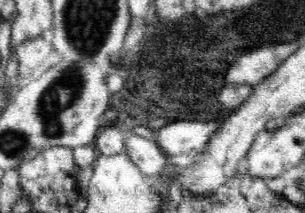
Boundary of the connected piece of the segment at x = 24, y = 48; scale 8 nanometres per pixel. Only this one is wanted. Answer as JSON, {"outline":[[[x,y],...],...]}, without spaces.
{"outline":[[[42,36],[26,39],[16,46],[20,79],[28,81],[39,78],[44,70],[60,60],[58,51],[52,47],[52,42],[46,41]]]}

